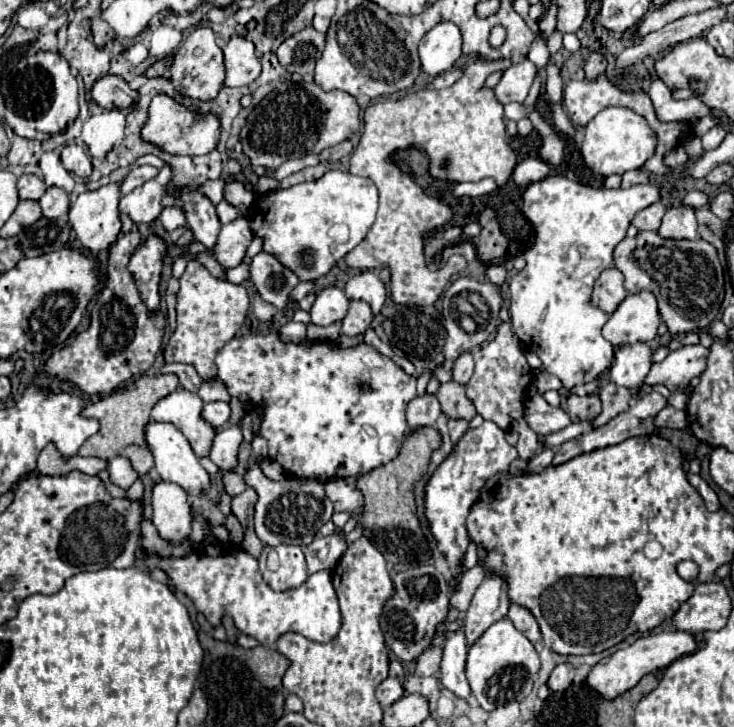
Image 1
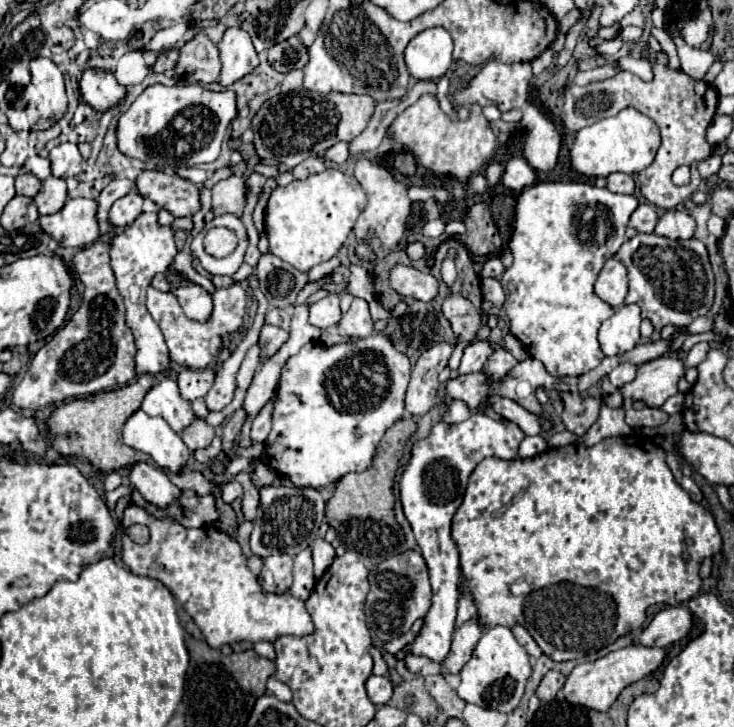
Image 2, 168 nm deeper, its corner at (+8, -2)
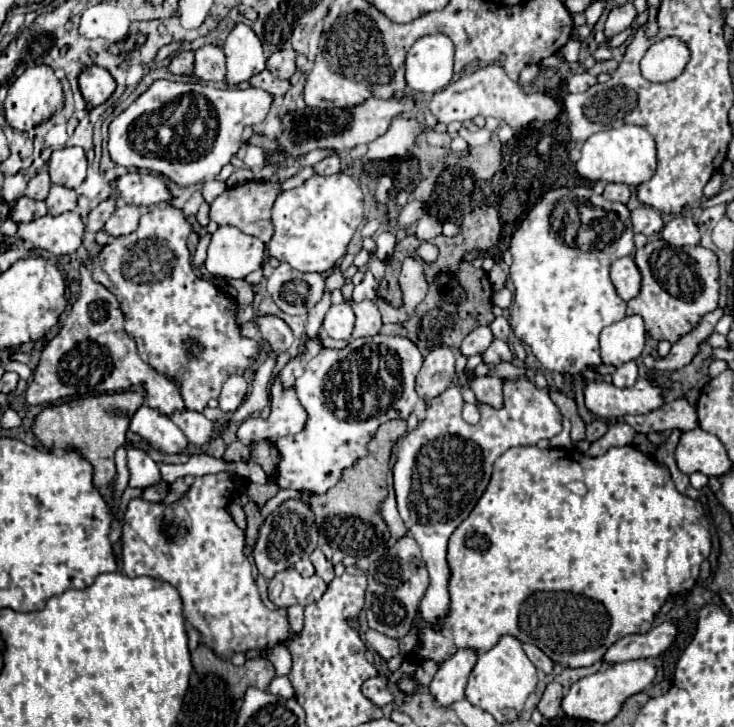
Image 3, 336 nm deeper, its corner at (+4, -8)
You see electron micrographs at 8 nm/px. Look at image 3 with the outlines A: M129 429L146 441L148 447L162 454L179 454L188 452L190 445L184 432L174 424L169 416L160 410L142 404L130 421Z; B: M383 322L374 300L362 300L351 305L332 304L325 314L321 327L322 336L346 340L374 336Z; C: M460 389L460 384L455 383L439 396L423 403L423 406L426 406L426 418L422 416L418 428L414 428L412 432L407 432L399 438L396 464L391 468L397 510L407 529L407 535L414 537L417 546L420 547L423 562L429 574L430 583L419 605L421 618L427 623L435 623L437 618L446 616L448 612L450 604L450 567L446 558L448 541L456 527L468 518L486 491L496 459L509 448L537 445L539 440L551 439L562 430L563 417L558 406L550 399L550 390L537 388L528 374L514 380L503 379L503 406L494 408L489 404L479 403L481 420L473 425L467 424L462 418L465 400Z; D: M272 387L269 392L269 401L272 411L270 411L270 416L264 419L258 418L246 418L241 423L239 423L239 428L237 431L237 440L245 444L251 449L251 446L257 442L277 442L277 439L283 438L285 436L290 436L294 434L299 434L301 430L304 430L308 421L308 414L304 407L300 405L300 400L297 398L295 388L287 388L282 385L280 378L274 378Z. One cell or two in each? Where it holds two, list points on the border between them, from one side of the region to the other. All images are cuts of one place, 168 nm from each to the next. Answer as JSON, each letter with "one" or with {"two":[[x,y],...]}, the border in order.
{"A":"one","B":{"two":[[351,304],[351,310],[354,314],[351,338]]},"C":"one","D":"one"}

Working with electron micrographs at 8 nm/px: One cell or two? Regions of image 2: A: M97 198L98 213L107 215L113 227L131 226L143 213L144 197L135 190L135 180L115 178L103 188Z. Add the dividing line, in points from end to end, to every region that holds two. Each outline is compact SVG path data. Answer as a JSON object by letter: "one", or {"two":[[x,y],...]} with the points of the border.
{"A":{"two":[[134,189],[120,197],[109,208],[107,215]]}}

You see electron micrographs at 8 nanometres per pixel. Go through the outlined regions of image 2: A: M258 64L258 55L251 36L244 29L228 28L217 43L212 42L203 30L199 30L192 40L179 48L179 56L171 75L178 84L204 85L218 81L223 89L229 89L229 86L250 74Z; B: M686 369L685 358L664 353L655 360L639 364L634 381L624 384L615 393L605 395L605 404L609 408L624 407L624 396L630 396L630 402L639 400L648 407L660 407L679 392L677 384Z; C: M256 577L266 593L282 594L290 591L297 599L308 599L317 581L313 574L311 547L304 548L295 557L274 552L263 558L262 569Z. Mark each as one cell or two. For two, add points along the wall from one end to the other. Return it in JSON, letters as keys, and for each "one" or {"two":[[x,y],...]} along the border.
{"A":{"two":[[217,43],[216,48],[220,60],[220,73],[217,80]]},"B":"one","C":{"two":[[293,557],[292,574],[290,590]]}}

